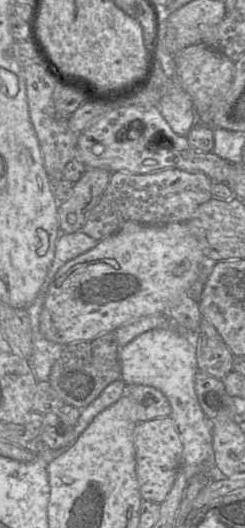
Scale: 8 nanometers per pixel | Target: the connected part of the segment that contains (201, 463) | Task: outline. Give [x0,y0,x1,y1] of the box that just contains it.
[72,326,215,480]

